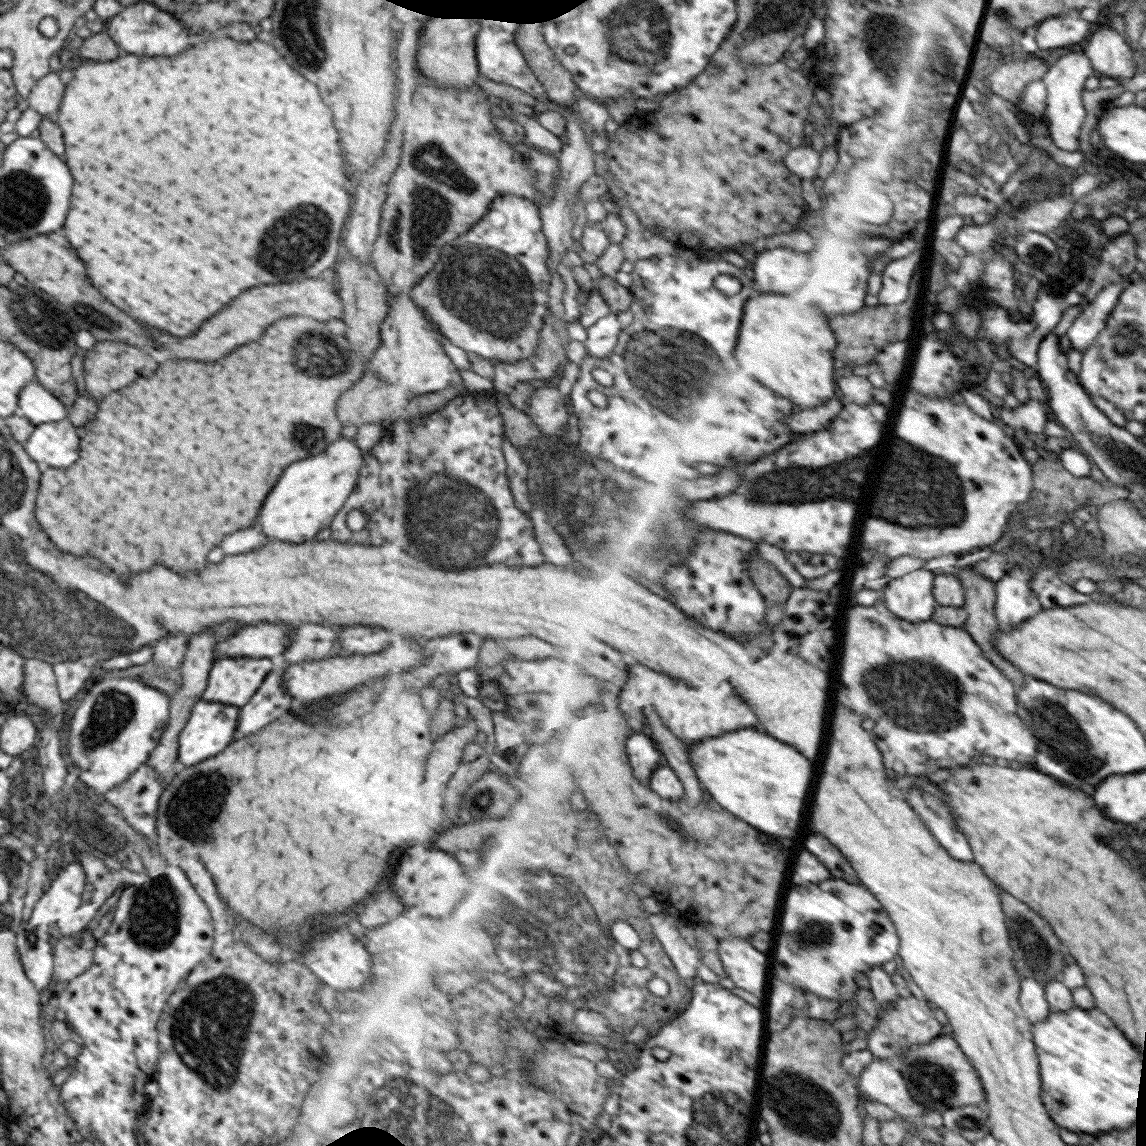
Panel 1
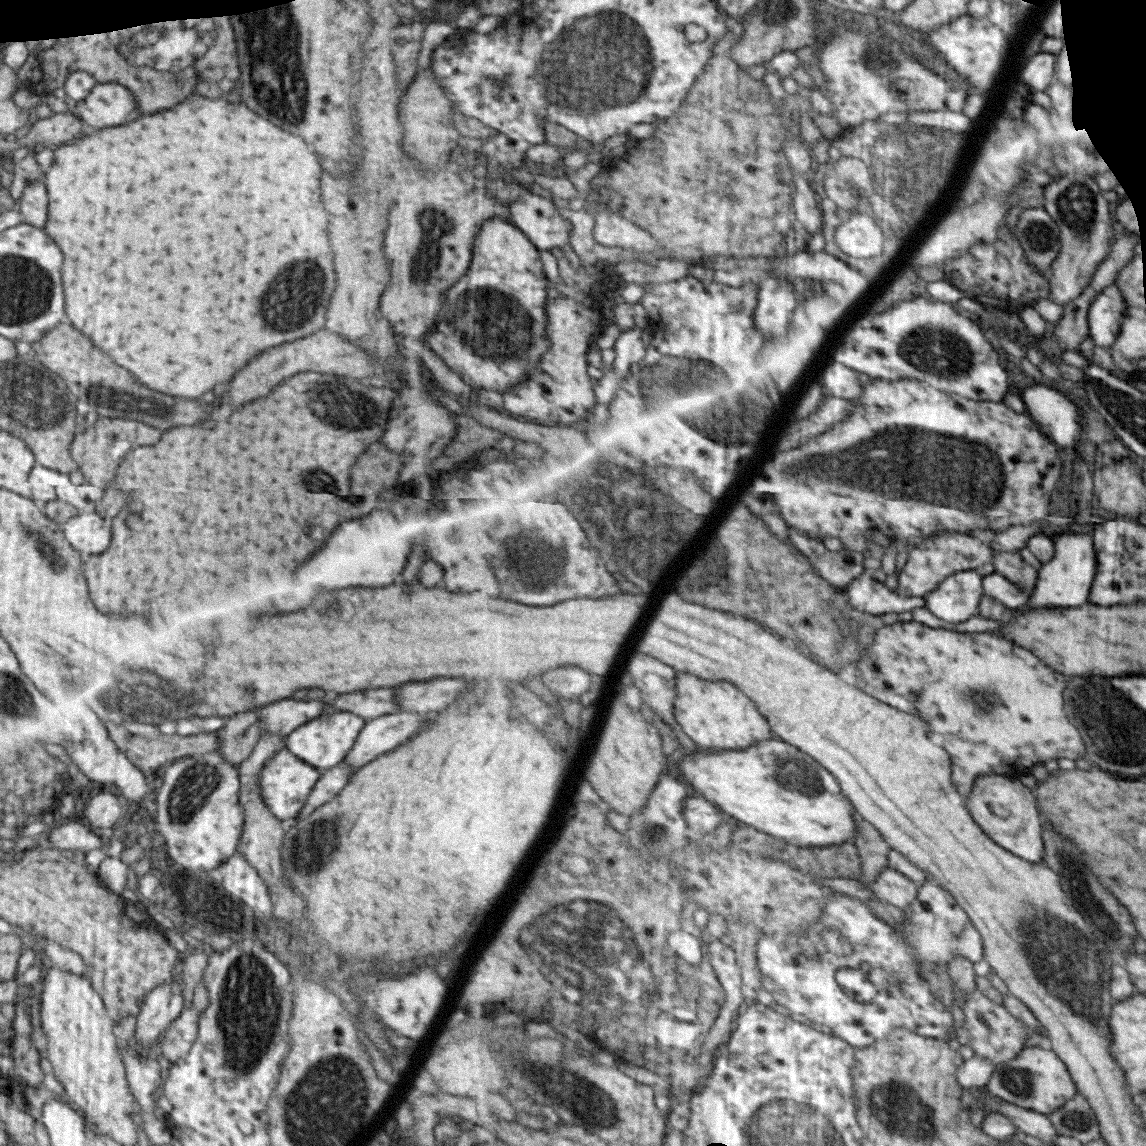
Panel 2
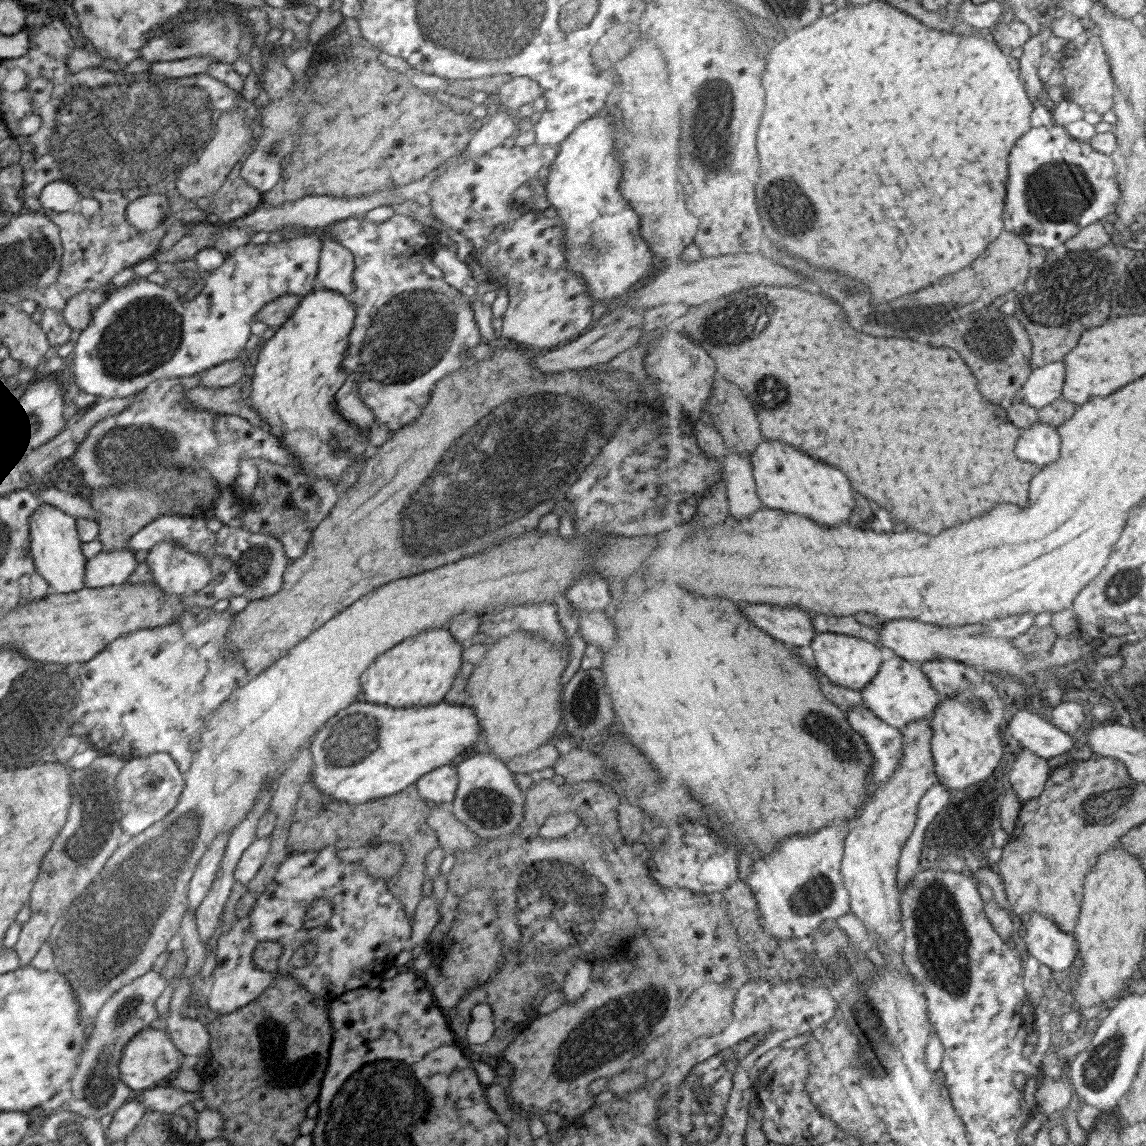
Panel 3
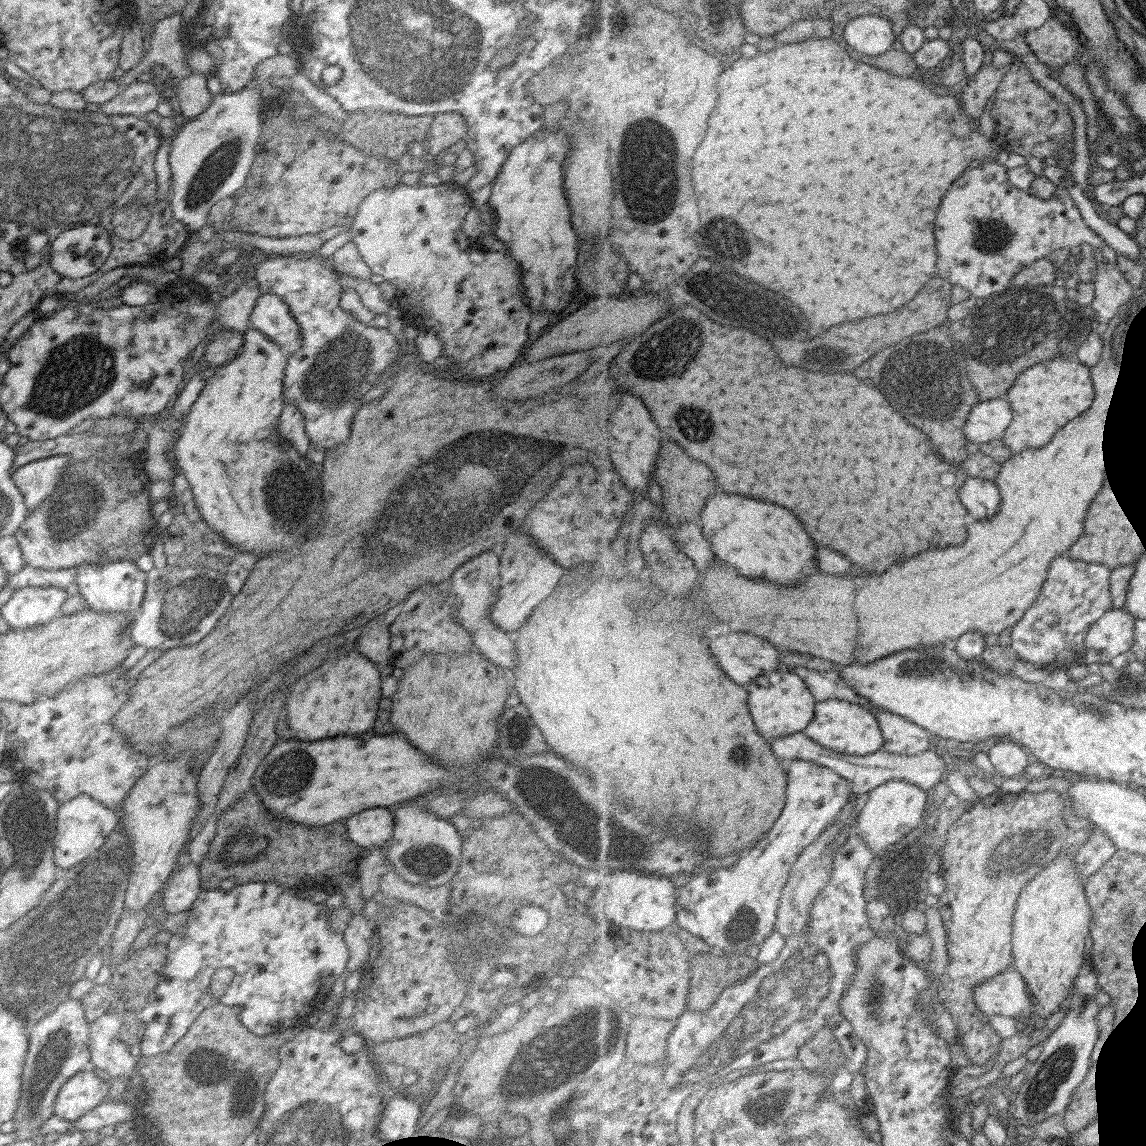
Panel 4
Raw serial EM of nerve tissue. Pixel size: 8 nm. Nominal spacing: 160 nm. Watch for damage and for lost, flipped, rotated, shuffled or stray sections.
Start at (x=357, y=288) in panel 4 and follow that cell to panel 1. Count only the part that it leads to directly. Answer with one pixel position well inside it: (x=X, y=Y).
(x=604, y=338)

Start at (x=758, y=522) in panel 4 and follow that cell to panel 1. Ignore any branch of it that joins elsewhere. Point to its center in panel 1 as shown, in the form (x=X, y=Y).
(x=310, y=494)

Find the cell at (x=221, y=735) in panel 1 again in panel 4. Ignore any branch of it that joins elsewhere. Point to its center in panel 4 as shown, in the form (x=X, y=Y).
(x=839, y=726)

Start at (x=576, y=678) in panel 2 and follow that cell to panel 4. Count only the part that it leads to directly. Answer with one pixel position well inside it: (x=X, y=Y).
(x=526, y=575)

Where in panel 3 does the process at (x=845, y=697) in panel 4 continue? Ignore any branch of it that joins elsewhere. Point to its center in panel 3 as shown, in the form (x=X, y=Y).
(x=848, y=626)

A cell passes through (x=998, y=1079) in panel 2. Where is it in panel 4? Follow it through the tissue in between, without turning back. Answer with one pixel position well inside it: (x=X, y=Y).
(x=82, y=1091)

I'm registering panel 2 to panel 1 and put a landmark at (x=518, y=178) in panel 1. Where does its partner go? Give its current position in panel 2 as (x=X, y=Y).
(x=514, y=217)

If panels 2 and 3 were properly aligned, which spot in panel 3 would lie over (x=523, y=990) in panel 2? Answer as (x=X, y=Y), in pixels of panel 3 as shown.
(x=625, y=946)

